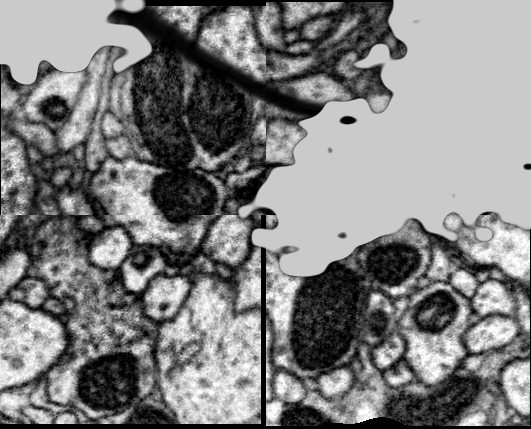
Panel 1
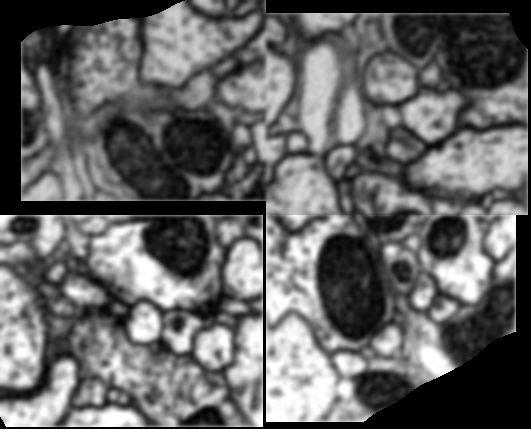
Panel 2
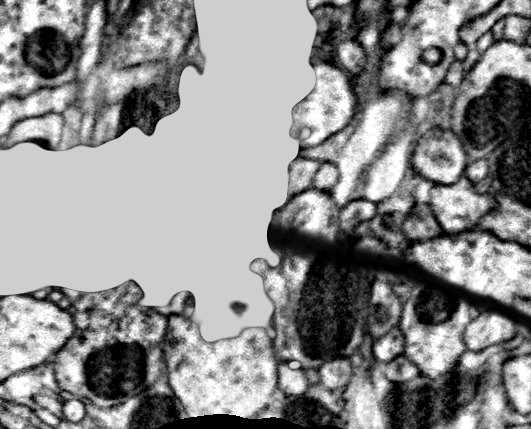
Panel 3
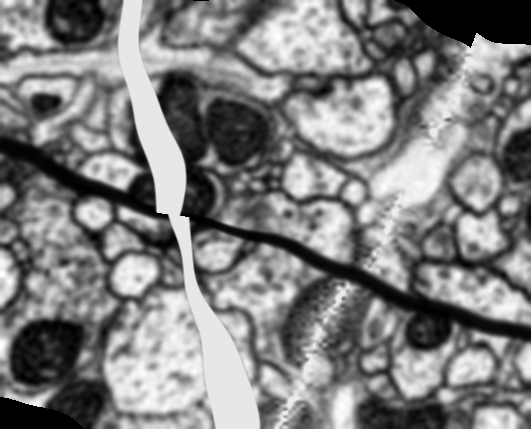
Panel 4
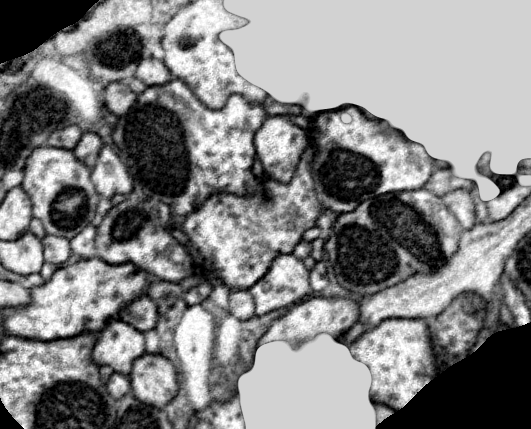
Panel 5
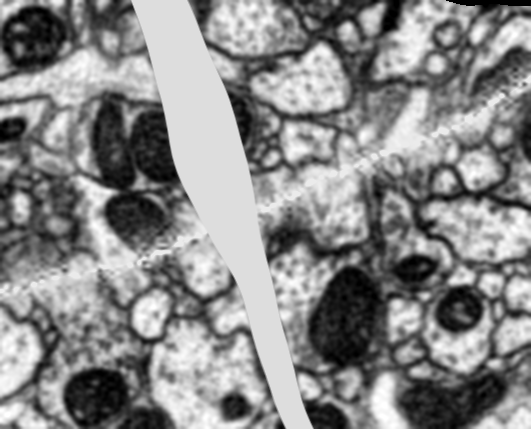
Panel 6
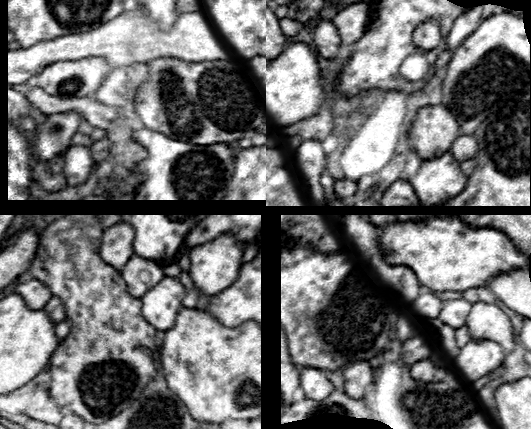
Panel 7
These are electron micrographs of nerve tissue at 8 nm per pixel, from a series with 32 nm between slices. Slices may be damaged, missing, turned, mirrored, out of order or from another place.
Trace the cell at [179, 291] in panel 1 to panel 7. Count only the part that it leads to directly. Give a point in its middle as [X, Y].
[159, 305]

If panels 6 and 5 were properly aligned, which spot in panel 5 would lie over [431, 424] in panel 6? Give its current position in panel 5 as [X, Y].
[35, 95]

